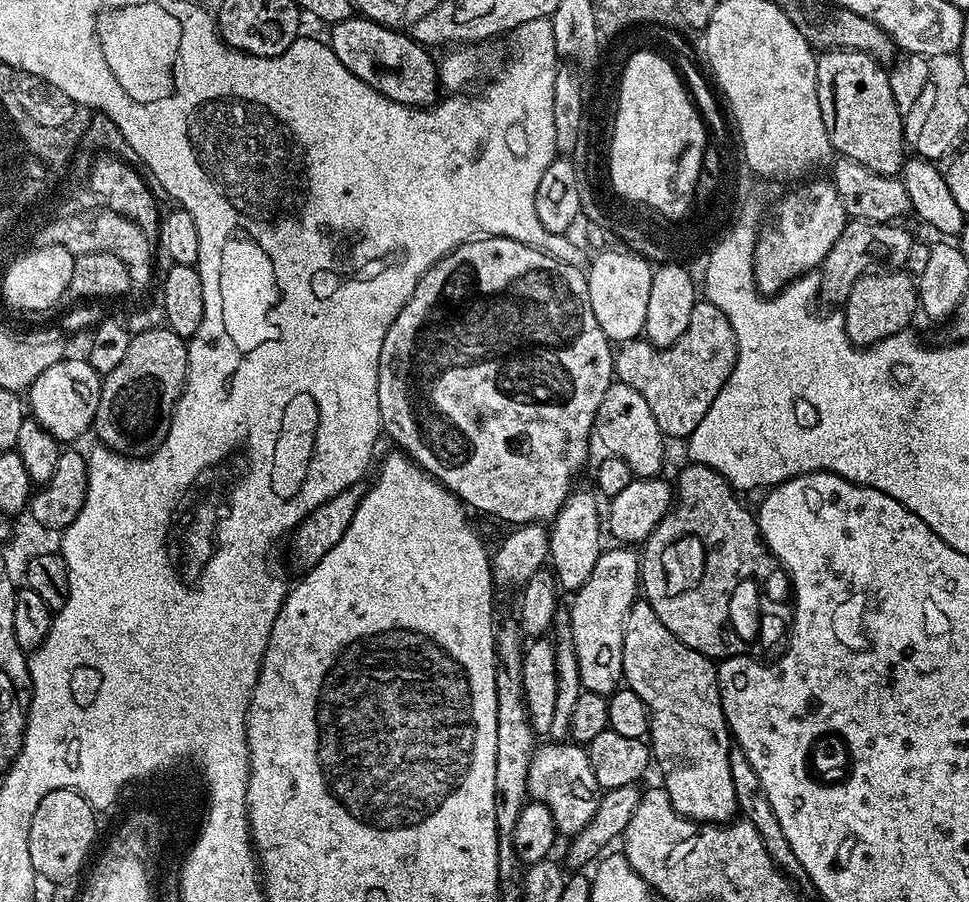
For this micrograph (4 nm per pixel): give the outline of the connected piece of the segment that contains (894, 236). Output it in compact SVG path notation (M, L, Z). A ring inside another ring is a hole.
M849 219L844 225L838 242L830 250L823 264L818 269L818 296L822 301L833 300L840 306L847 305L848 296L852 292L854 282L865 275L873 267L875 260L885 260L887 267L892 270L899 269L906 262L906 254L910 254L910 246L914 243L911 236L904 228L899 228L899 223L871 224L869 220Z

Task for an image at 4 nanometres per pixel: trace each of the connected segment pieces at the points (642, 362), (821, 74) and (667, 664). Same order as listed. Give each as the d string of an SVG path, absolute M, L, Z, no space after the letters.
M697 302L687 332L672 347L658 351L644 338L621 343L614 356L614 376L619 383L634 386L646 398L665 437L687 438L702 422L708 401L716 397L716 390L734 370L735 361L736 335L732 323L713 304Z
M824 50L816 57L818 106L833 149L878 174L899 177L906 159L904 117L894 102L889 75L881 61L862 52Z
M640 598L632 605L626 618L626 630L624 631L624 641L622 642L622 666L624 667L623 683L627 687L632 688L634 694L638 694L638 698L642 698L642 702L646 702L646 706L648 707L650 752L654 757L655 767L657 764L660 767L661 774L664 775L662 787L668 791L668 797L674 806L674 810L678 810L678 814L682 814L686 818L706 824L731 821L738 812L736 799L734 798L734 782L730 778L730 754L734 747L734 740L730 735L728 720L724 717L724 711L722 710L717 665L709 660L708 657L703 656L698 650L694 650L690 646L686 646L678 638L674 638L674 634L670 634L670 630L666 630L666 626L662 626L662 622L658 622L658 614L654 614L654 610L648 605L648 601Z

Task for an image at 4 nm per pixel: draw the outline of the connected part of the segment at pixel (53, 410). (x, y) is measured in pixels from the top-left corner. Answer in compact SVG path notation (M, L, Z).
M61 358L50 370L38 374L26 393L26 408L31 419L37 420L55 440L67 442L79 436L89 435L96 422L98 398L100 397L101 373L90 366L87 359L68 360Z

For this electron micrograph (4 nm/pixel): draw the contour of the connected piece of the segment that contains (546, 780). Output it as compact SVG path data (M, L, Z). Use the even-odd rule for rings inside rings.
M575 742L541 743L532 755L528 775L528 795L533 801L544 804L554 814L557 833L561 837L577 836L594 818L602 789L598 778L594 778L594 766L590 766L587 751Z

